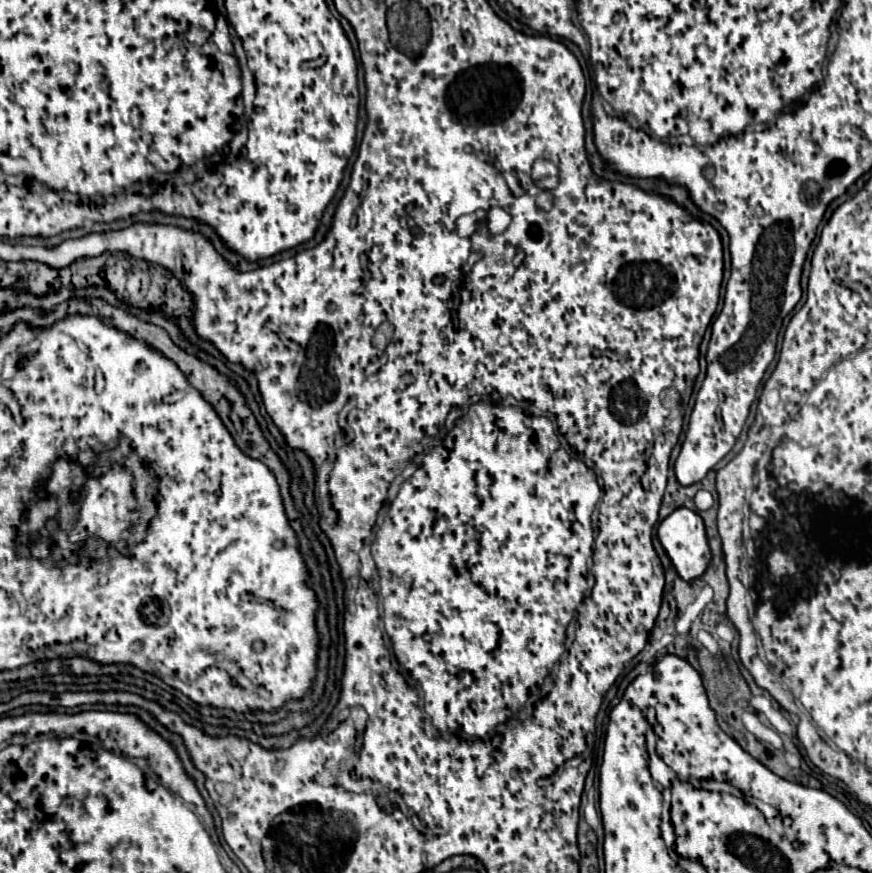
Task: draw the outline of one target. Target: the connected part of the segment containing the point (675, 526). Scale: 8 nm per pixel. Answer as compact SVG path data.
M679 507L675 509L667 519L663 519L663 523L657 529L657 537L665 549L665 553L669 555L669 559L673 561L679 577L683 581L693 581L697 577L701 577L711 561L711 551L709 551L709 543L705 537L705 527L703 527L703 519L687 509L687 507Z

